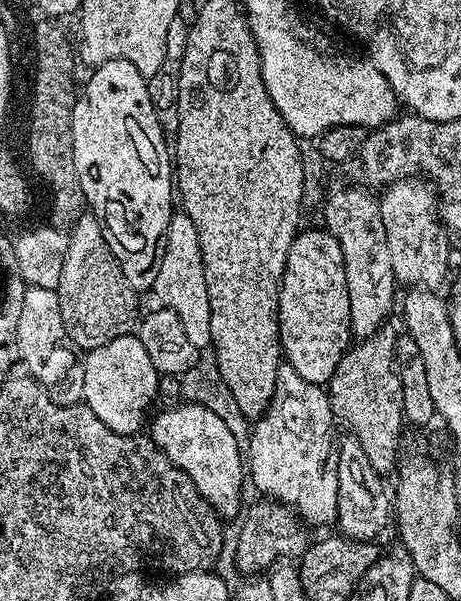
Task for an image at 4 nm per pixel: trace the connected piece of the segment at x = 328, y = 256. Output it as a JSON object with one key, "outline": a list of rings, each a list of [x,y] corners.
{"outline":[[[325,228],[303,229],[294,237],[282,273],[282,284],[278,288],[278,335],[282,341],[285,365],[300,372],[304,380],[319,384],[329,383],[336,372],[336,364],[340,364],[340,360],[352,345],[348,280],[344,276],[344,252],[336,236],[332,236]]]}

